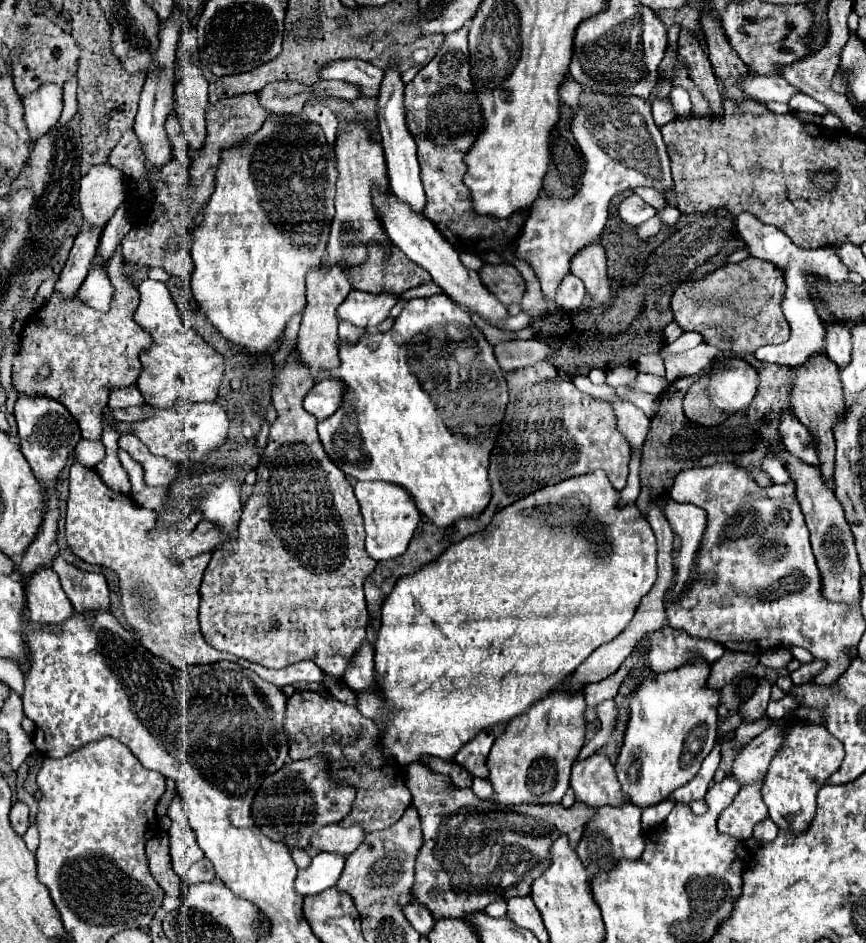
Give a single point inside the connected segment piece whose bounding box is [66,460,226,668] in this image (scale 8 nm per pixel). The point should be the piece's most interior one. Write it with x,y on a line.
160,598

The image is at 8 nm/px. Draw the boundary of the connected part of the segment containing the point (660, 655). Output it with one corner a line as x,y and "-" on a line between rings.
676,628
652,632
644,638
644,642
648,642
646,656
648,668
652,672
674,670
680,664
686,664
686,658
690,658
692,654
702,654
708,662
714,662
724,654
724,648
718,642
698,640

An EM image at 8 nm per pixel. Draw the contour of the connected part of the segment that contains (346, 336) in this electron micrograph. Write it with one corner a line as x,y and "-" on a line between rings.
340,322
340,328
338,328
338,334
340,334
340,342
344,340
344,342
356,342
362,334
366,334
368,330
366,328
356,328
356,326
352,326
352,324
348,324
348,322

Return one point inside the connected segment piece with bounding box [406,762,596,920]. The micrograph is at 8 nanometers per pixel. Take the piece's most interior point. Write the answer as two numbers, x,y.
474,853

